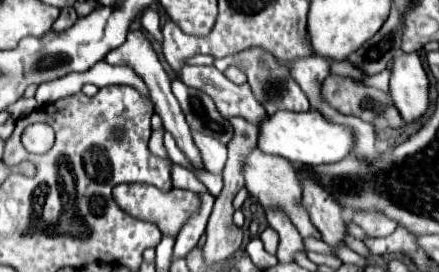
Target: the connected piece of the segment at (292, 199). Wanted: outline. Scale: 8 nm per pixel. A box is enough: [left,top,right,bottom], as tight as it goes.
[243,149,321,239]

